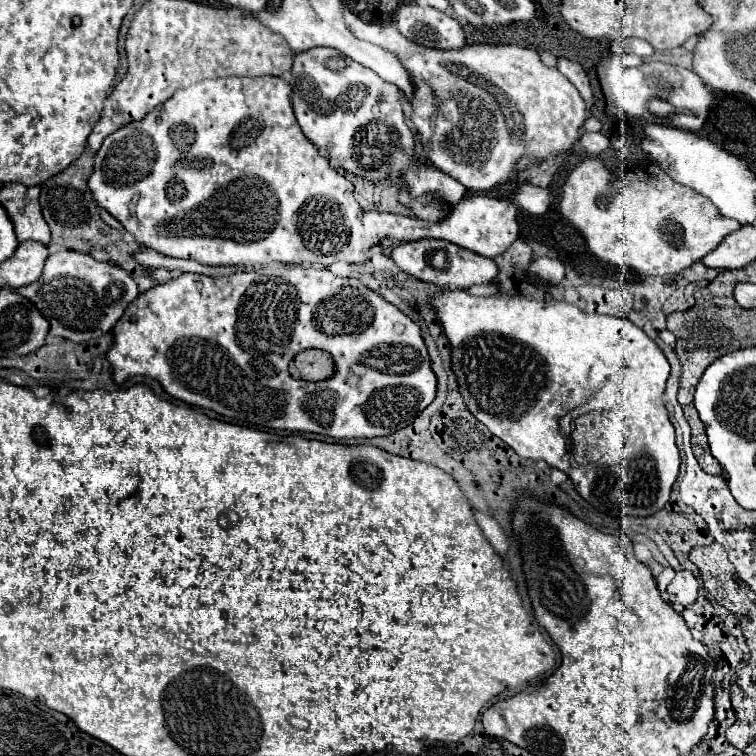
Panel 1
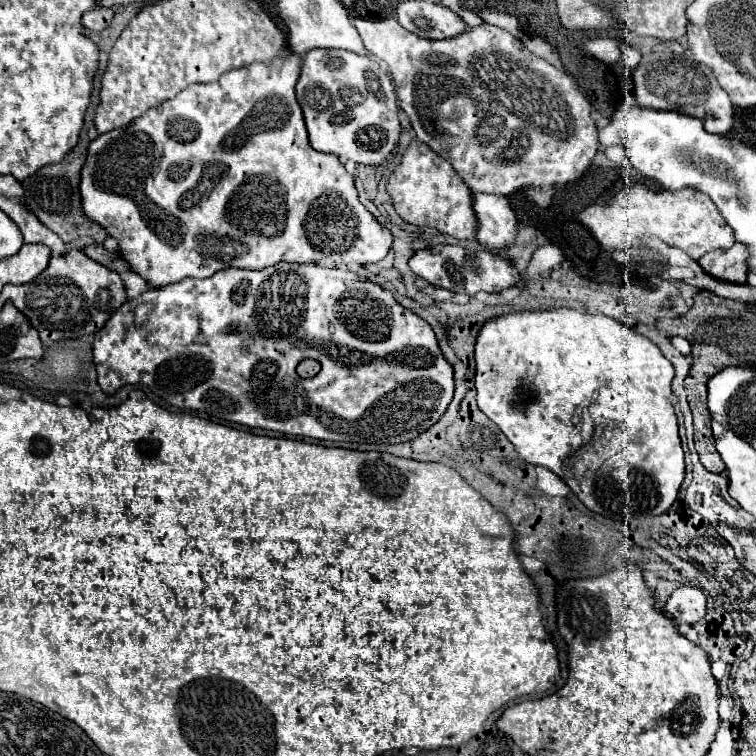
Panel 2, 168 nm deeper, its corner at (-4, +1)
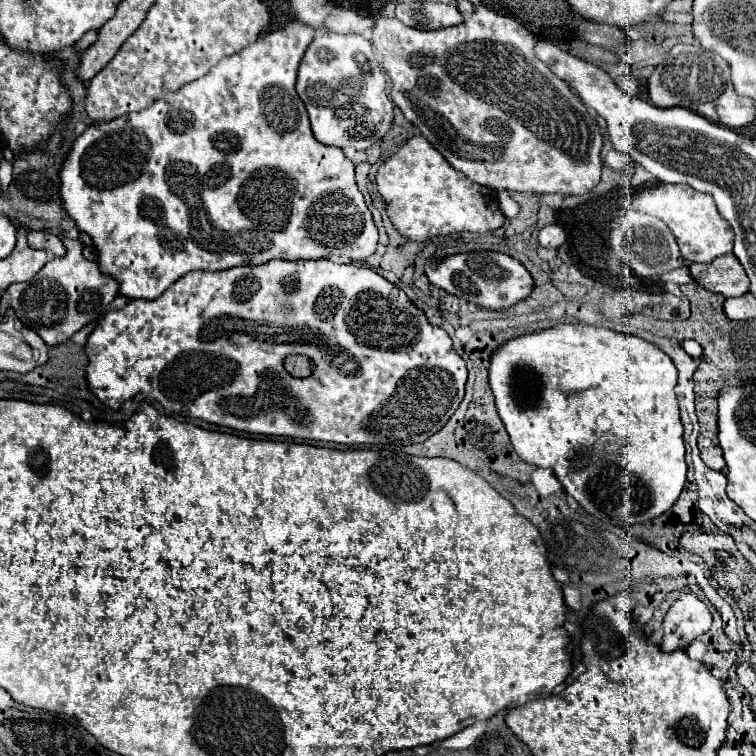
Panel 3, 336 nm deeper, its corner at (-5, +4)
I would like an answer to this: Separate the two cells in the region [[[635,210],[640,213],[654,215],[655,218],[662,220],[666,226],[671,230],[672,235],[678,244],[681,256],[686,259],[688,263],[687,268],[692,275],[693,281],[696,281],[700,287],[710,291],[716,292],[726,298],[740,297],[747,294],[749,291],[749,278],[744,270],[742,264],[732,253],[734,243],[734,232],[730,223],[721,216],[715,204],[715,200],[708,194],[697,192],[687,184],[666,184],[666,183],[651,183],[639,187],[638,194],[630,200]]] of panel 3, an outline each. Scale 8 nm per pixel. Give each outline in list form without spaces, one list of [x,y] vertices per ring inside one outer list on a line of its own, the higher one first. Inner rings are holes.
[[[651,183],[639,187],[638,194],[630,200],[635,210],[654,215],[671,230],[686,263],[708,263],[733,250],[734,232],[730,223],[721,216],[715,200],[708,194],[697,192],[687,184]]]
[[[732,252],[712,262],[689,263],[687,268],[700,287],[726,298],[740,297],[749,291],[749,278]]]

